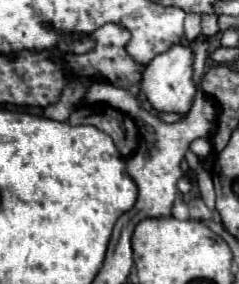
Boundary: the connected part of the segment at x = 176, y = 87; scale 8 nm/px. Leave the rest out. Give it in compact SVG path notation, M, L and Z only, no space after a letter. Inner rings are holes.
M174 45L170 51L156 55L142 71L140 91L158 113L188 113L196 95L196 85L192 81L192 49L188 45Z

